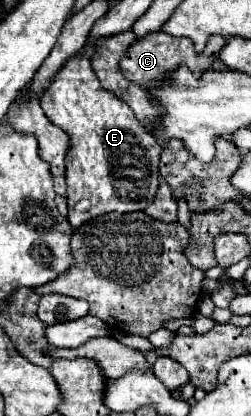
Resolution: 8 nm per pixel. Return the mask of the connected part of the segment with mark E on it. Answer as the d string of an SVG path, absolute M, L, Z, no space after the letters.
M72 55L66 61L66 67L62 67L62 73L58 73L58 79L54 79L54 87L50 87L46 95L42 95L40 107L44 109L44 115L56 127L66 131L70 137L70 149L66 157L66 183L68 183L66 199L68 199L68 221L74 229L104 213L110 211L130 213L146 209L152 203L154 193L158 191L160 185L158 159L162 147L136 119L134 111L122 99L102 89L98 77L90 67L90 59L78 59L78 55Z

